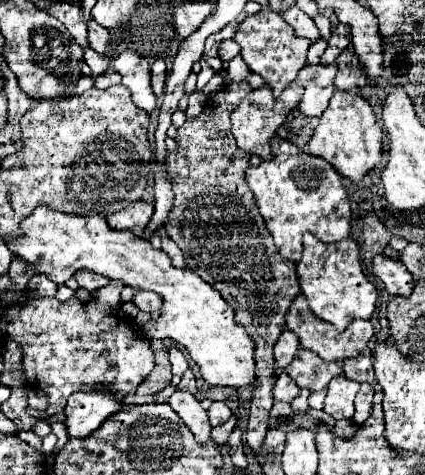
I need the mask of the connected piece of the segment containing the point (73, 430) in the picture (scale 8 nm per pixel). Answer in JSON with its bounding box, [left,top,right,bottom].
[65,393,123,437]

